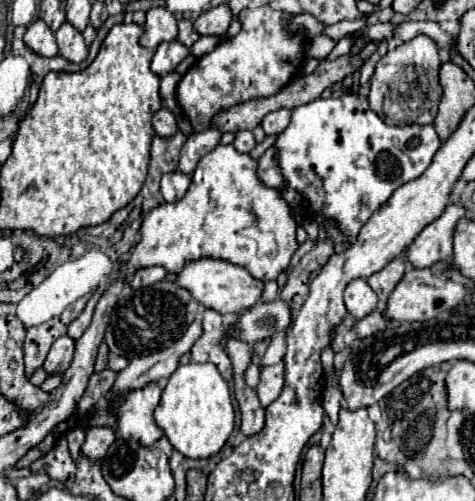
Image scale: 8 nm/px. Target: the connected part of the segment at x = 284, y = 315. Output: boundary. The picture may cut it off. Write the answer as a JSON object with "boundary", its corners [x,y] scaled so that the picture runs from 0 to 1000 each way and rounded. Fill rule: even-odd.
{"boundary":[[[592,597],[541,605],[537,613],[507,625],[495,645],[507,653],[507,677],[516,677],[524,689],[537,689],[608,653],[613,613]]]}

